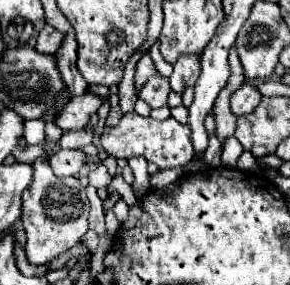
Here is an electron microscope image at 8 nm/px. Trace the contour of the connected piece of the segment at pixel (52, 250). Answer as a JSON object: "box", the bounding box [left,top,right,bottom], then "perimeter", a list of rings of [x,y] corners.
{"box":[20,156,90,264],"perimeter":[[[44,156],[32,162],[34,178],[32,186],[22,194],[22,214],[20,220],[26,230],[26,258],[30,264],[46,264],[58,254],[70,250],[80,242],[88,230],[90,204],[86,190],[80,186],[78,178],[56,178]]]}

